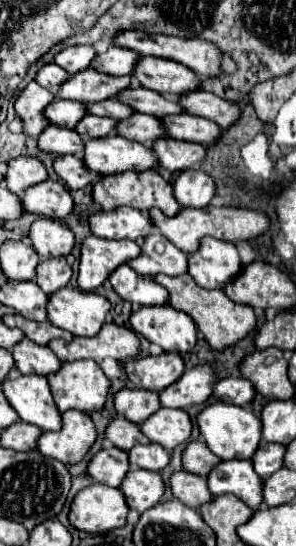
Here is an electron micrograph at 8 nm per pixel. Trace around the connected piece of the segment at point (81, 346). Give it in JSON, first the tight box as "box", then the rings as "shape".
{"box":[67,323,139,363],"shape":[[[105,323],[101,331],[93,337],[73,337],[73,341],[67,343],[67,349],[67,361],[93,359],[95,363],[101,363],[109,355],[117,361],[125,361],[137,355],[139,339],[133,329],[119,327],[115,323]]]}

